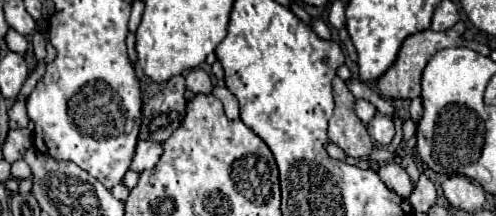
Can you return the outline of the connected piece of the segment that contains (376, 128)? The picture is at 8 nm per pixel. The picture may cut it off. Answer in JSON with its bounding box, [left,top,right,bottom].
[367,115,395,145]

